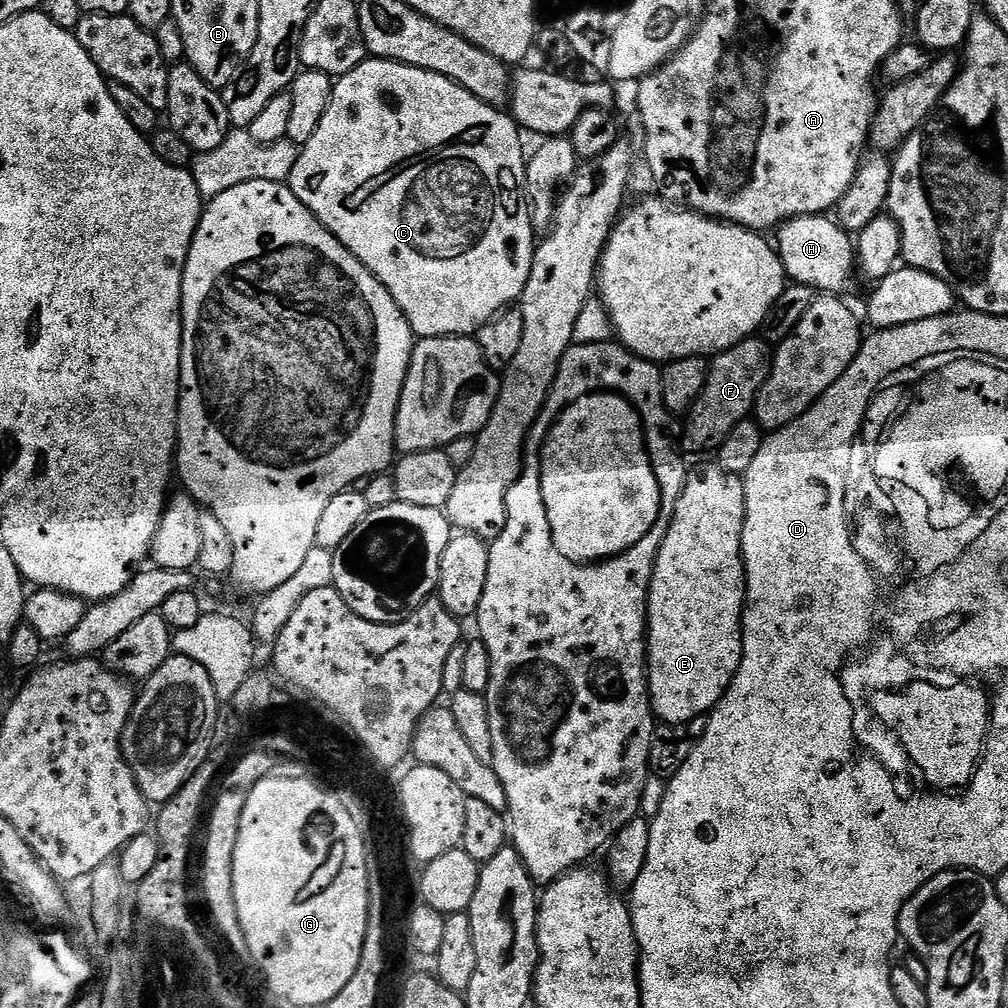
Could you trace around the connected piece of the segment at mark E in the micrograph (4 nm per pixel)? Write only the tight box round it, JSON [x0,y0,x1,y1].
[648,462,748,726]

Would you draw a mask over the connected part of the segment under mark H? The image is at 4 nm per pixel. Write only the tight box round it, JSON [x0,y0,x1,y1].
[774,215,858,294]

